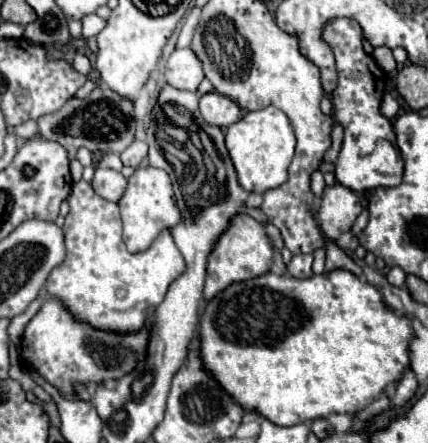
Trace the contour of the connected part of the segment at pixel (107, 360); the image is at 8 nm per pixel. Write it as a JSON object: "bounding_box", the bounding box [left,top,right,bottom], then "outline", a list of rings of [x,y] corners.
{"bounding_box":[19,299,149,397],"outline":[[[47,299],[39,313],[25,327],[23,341],[19,345],[21,359],[35,367],[59,393],[71,397],[73,381],[103,383],[107,379],[119,379],[127,375],[139,359],[145,357],[149,339],[149,329],[141,329],[131,335],[117,335],[107,331],[97,331],[87,323],[77,323],[73,315],[57,299]]]}

